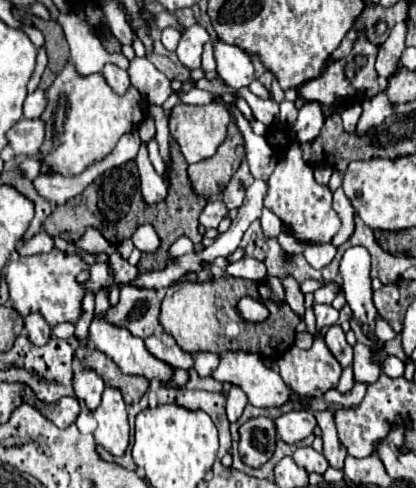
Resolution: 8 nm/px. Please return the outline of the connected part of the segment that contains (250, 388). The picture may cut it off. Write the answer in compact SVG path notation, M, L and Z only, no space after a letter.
M246 352L222 354L220 364L218 364L216 372L212 374L212 378L240 386L244 390L244 394L248 396L250 404L254 404L258 408L282 408L284 404L288 404L294 398L294 392L290 390L290 386L286 386L286 382L280 378L278 372L266 368L264 360L258 354L246 354Z

